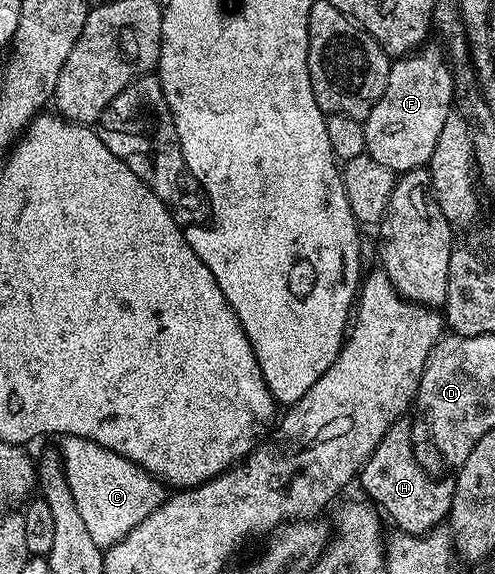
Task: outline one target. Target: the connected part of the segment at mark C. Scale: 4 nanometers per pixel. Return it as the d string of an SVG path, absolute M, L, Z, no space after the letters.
M69 437L62 443L65 444L59 447L59 454L65 463L67 485L71 485L75 505L79 505L79 513L95 545L102 549L115 545L165 502L166 484L127 457L115 453L113 449L103 449L103 445L86 439Z

